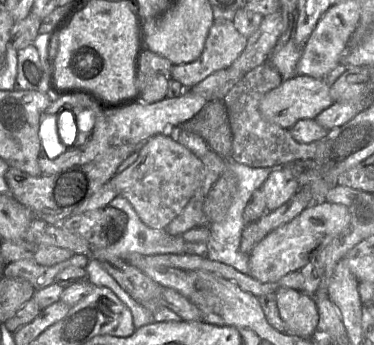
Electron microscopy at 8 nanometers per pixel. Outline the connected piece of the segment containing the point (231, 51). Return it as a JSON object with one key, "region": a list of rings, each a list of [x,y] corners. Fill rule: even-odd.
{"region":[[[216,19],[211,26],[201,56],[190,63],[173,65],[172,79],[179,81],[186,88],[192,88],[211,74],[230,67],[246,48],[248,38],[234,26],[233,21]]]}

